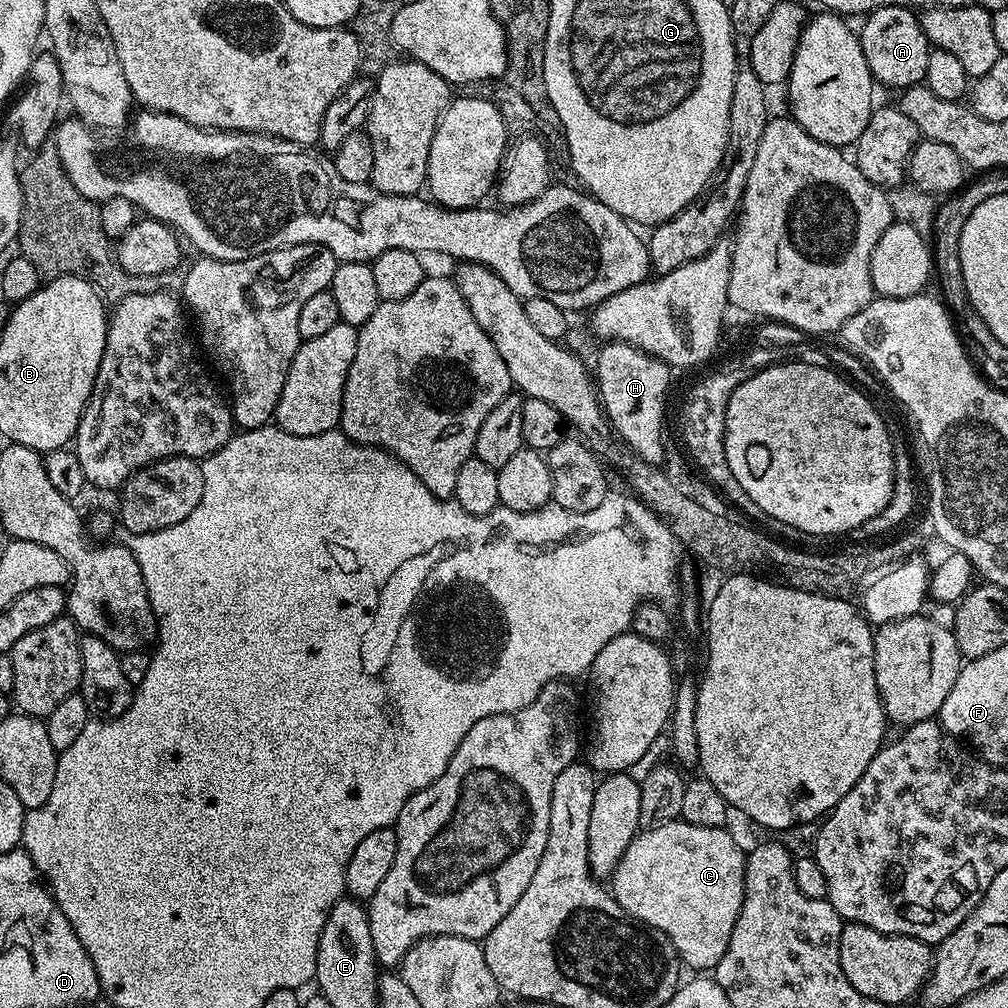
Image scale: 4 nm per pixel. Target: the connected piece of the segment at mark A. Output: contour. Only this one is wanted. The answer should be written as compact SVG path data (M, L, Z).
M899 2L894 6L882 6L867 13L862 23L864 25L858 28L862 54L866 54L866 66L870 66L877 85L903 90L924 84L930 45L920 25L920 17L913 9L903 8Z

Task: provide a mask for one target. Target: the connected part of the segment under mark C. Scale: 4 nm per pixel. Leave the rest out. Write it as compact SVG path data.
M679 818L637 831L630 846L626 846L626 854L622 854L611 874L611 895L616 904L626 910L626 914L649 928L662 930L687 967L689 964L692 968L715 969L722 954L726 954L726 946L730 946L730 934L734 934L734 922L738 922L744 901L746 852L740 849L738 841L724 827L694 826Z

